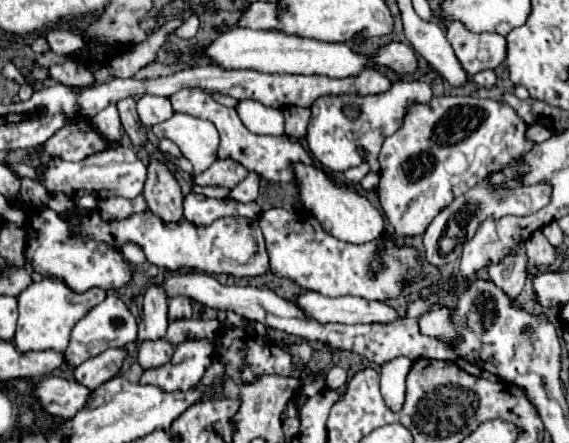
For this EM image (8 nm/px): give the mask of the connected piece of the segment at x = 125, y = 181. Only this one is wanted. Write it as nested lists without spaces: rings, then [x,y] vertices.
[[[120,146],[116,149],[106,149],[106,152],[94,154],[94,156],[88,156],[84,160],[84,164],[52,158],[52,160],[48,160],[48,164],[36,168],[36,178],[50,194],[62,192],[72,200],[78,200],[80,196],[86,196],[86,194],[92,194],[92,196],[98,196],[104,200],[114,198],[114,196],[136,198],[138,194],[142,194],[142,188],[144,188],[146,164],[136,158],[133,149]]]

